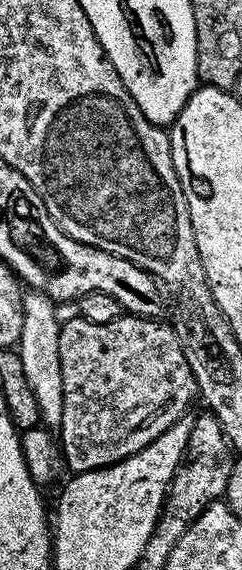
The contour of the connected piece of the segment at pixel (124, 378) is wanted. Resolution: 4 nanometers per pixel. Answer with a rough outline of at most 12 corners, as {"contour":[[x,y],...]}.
{"contour":[[174,326],[57,337],[68,472],[144,449],[196,402]]}

